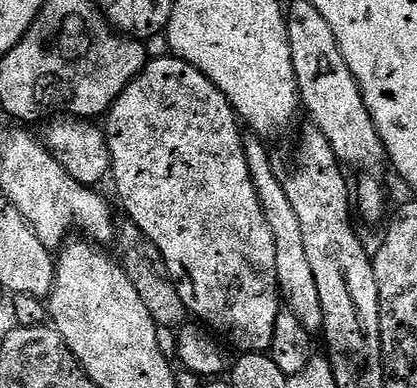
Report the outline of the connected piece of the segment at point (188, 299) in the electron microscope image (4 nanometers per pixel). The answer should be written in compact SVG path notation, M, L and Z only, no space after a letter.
M165 56L166 58L158 58L155 60L147 61L146 66L140 71L135 78L128 84L128 88L124 88L124 92L118 99L114 101L114 105L110 107L108 113L104 118L104 133L106 135L106 146L110 150L110 174L112 175L112 182L118 185L118 194L122 197L122 206L127 210L129 221L134 222L139 226L144 233L147 234L148 239L152 240L153 244L156 244L160 252L164 256L164 260L167 262L168 272L171 277L177 283L180 298L186 305L187 311L191 315L194 314L199 323L205 324L215 335L227 338L234 346L239 346L239 351L249 352L252 354L261 354L269 351L272 344L272 332L276 332L276 320L280 313L280 295L278 292L278 281L276 280L276 243L272 241L272 228L268 228L268 220L264 220L264 208L260 208L260 200L256 196L256 188L252 184L252 172L248 172L248 160L244 156L244 133L242 134L243 127L240 125L240 119L235 114L232 104L225 96L220 92L220 88L216 88L216 84L212 84L212 80L208 76L204 76L200 71L192 64L188 64L183 58L175 58L173 56Z

